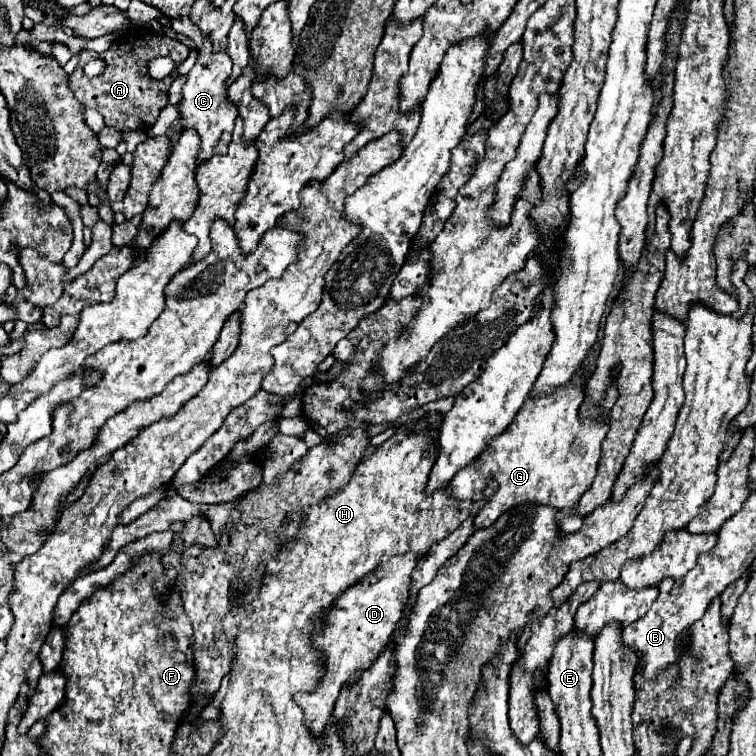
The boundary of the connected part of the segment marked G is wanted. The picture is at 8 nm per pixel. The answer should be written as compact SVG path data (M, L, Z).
M577 372L575 378L567 386L559 388L555 394L551 394L547 398L527 400L527 404L521 406L515 420L509 424L507 432L493 438L489 448L473 464L469 464L469 468L463 468L449 482L447 488L449 488L453 498L471 500L471 502L483 500L483 488L491 480L495 480L499 484L497 492L487 500L487 504L475 516L475 520L473 520L475 530L491 526L499 516L503 516L509 508L513 508L517 504L535 502L535 504L551 506L551 508L557 508L557 510L571 510L579 504L581 492L585 492L589 488L589 484L593 482L593 478L595 478L597 464L599 464L601 442L603 442L603 438L609 430L609 426L603 424L603 422L597 422L597 420L591 420L591 418L579 420L579 406L583 402L583 388L581 386L583 386L583 380L579 378L579 372Z

